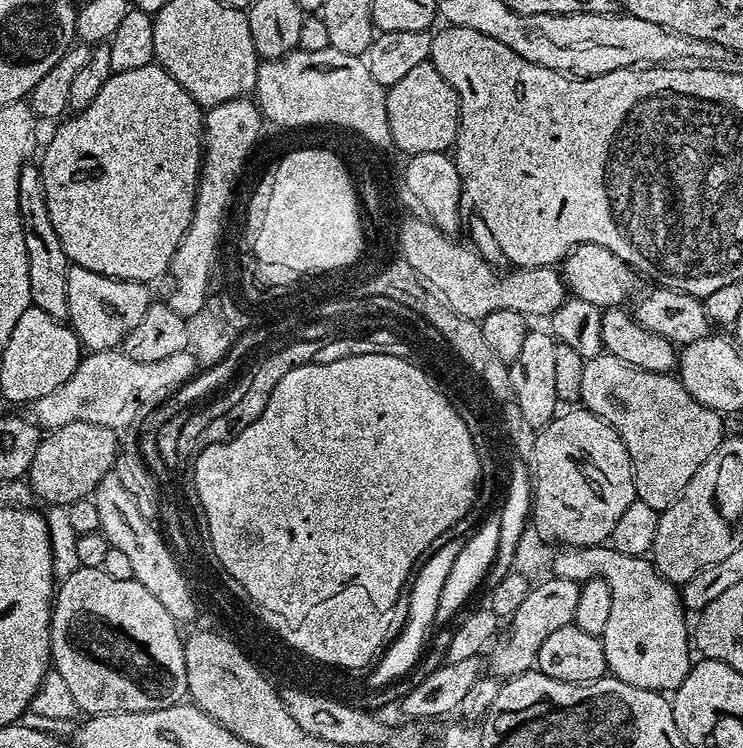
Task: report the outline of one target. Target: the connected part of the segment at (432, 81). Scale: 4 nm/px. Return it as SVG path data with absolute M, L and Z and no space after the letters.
M432 63L413 66L399 82L387 89L386 118L390 122L392 144L400 147L404 154L417 156L427 152L448 152L455 145L456 135L460 133L460 99L438 74Z

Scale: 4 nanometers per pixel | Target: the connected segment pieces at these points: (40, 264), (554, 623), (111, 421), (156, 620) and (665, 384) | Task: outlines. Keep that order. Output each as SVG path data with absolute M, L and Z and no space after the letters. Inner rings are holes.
M35 163L25 164L18 178L18 206L22 218L22 234L26 238L26 263L30 266L30 298L32 307L38 310L46 310L50 318L61 322L68 319L68 307L66 306L66 278L70 261L66 250L62 250L62 242L58 242L58 234L54 234L54 226L50 223L50 214L46 211L46 198L42 190L40 170Z
M553 575L551 579L544 580L541 584L533 583L522 606L518 606L518 610L514 610L507 621L508 637L505 638L504 645L491 649L490 672L493 677L511 678L529 671L536 663L536 655L542 642L546 642L546 638L550 638L554 630L562 630L562 626L573 623L574 610L578 610L580 584L570 576Z
M117 349L87 353L62 386L31 403L30 416L33 423L44 430L74 422L88 422L118 432L163 404L165 398L191 380L197 370L195 358L186 351L152 363L136 362Z
M79 568L74 574L63 577L59 581L60 589L55 589L54 599L50 604L50 627L48 629L48 642L50 645L50 660L58 674L66 681L71 691L74 702L79 711L84 714L101 716L104 712L149 712L150 710L162 710L166 706L174 706L181 703L188 696L188 683L186 682L186 658L184 657L184 640L182 632L178 629L178 621L142 586L137 580L123 580L122 578L110 578L103 568Z
M601 354L584 362L580 400L622 438L630 454L636 499L659 513L676 501L698 466L726 438L725 417L702 406L675 375L635 368L616 356Z

